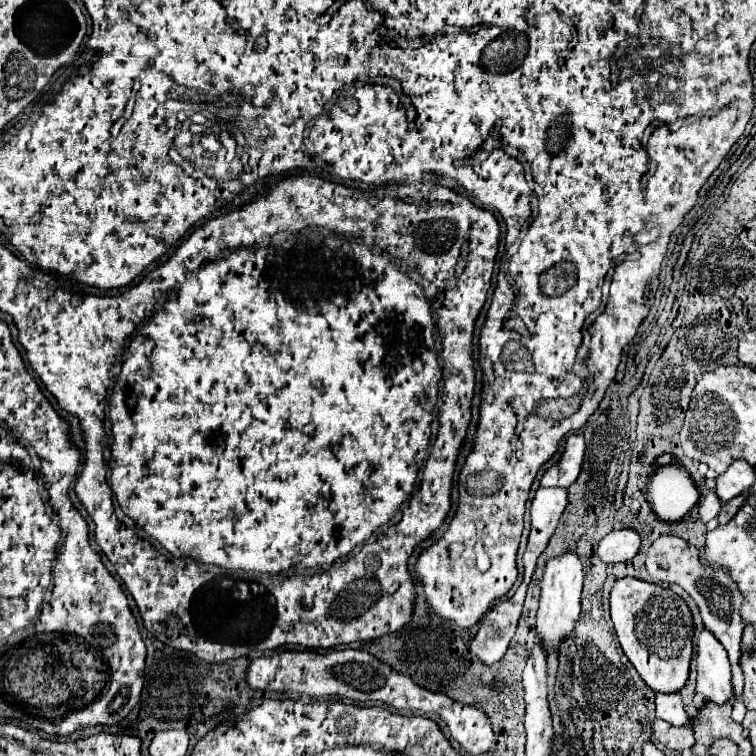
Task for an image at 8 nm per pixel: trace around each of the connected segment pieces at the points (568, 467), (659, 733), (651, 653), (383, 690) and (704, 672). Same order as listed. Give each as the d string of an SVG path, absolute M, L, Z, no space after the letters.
M574 433L568 437L566 441L566 449L562 459L548 469L548 473L542 477L542 485L544 487L570 487L580 471L582 471L582 461L584 461L584 437L580 433Z
M656 719L652 729L654 729L654 739L668 749L682 751L682 749L690 749L694 745L694 731L690 725L674 727L662 719Z
M622 577L612 587L610 609L616 637L624 649L624 655L630 659L630 663L640 673L644 683L656 693L680 691L690 673L694 633L692 613L686 601L674 591L664 589L660 585L646 583L634 577Z
M332 649L328 653L318 651L280 651L272 657L258 657L250 663L246 673L246 683L254 689L272 689L272 691L294 691L306 693L310 699L336 697L336 699L352 699L352 701L378 701L396 711L420 711L434 713L442 717L452 737L460 743L464 751L470 755L482 755L494 743L494 733L486 713L472 705L458 703L440 691L428 691L414 681L404 681L406 675L394 671L388 663L376 659L374 655L360 649Z
M704 629L698 639L698 655L696 655L696 693L704 697L704 701L712 701L716 705L724 705L734 701L734 685L730 661L718 639Z

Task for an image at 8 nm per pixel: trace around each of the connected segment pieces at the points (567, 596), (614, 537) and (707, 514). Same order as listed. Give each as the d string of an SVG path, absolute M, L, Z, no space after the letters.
M566 551L564 555L550 559L544 569L542 579L542 595L540 609L536 615L536 635L538 643L546 657L558 655L562 641L574 631L574 625L580 617L580 591L582 591L582 563L574 551Z
M632 529L612 531L598 545L598 557L608 563L626 563L640 551L640 535Z
M708 491L700 503L700 509L698 509L698 517L700 521L708 523L710 519L714 519L722 509L722 501L718 499L718 495L714 491Z

